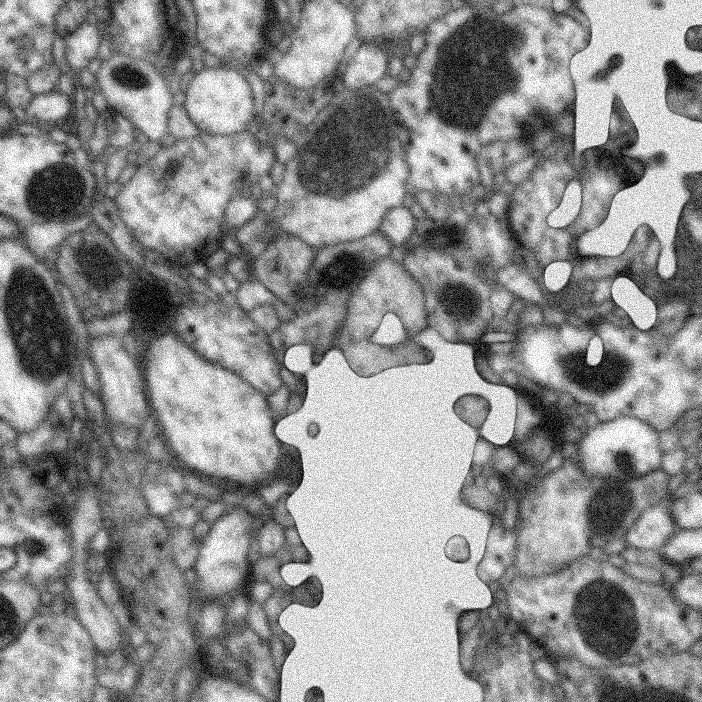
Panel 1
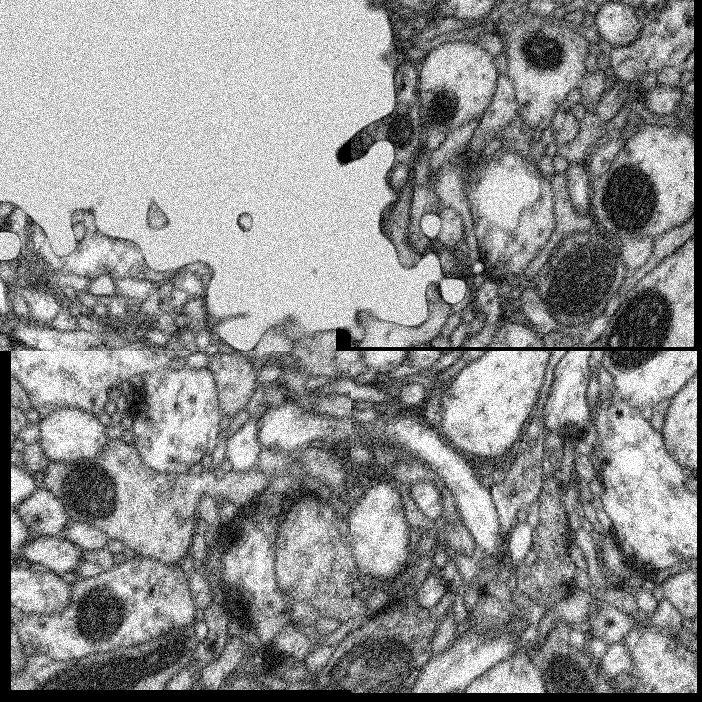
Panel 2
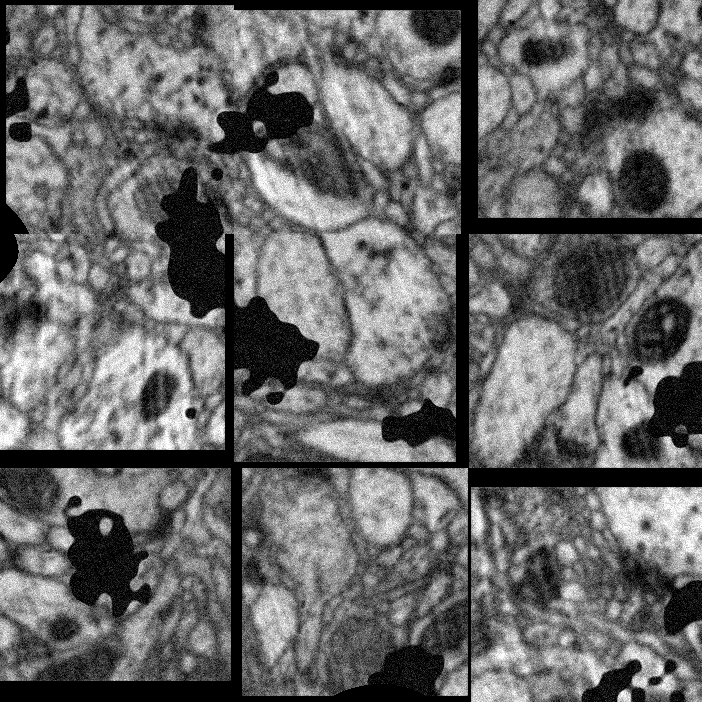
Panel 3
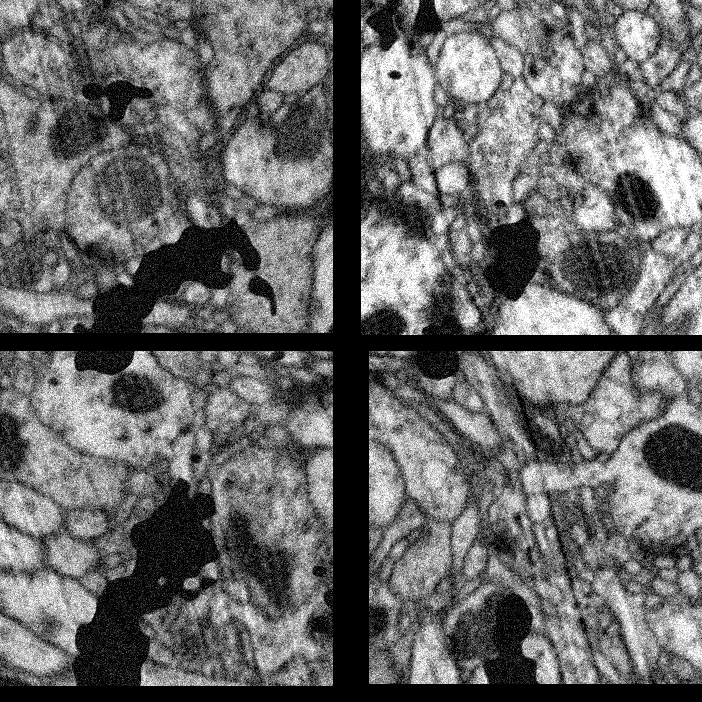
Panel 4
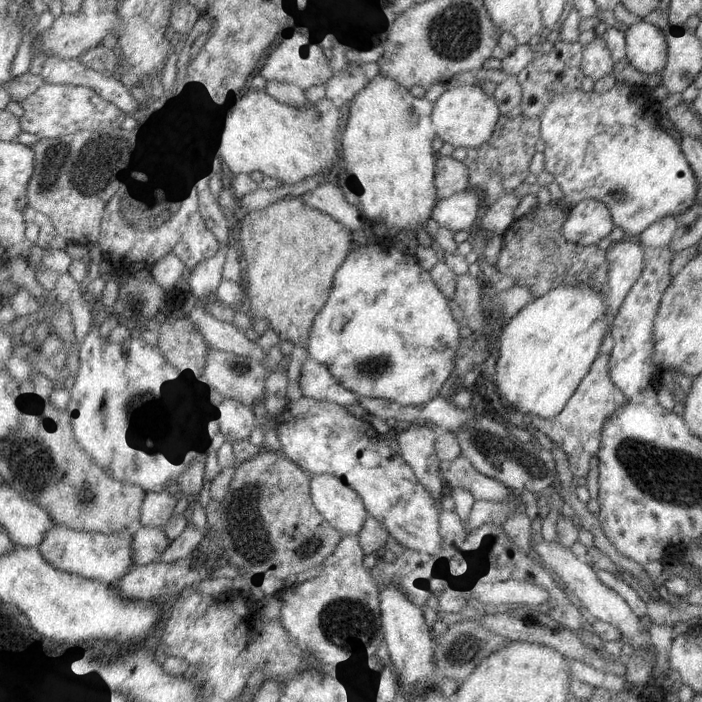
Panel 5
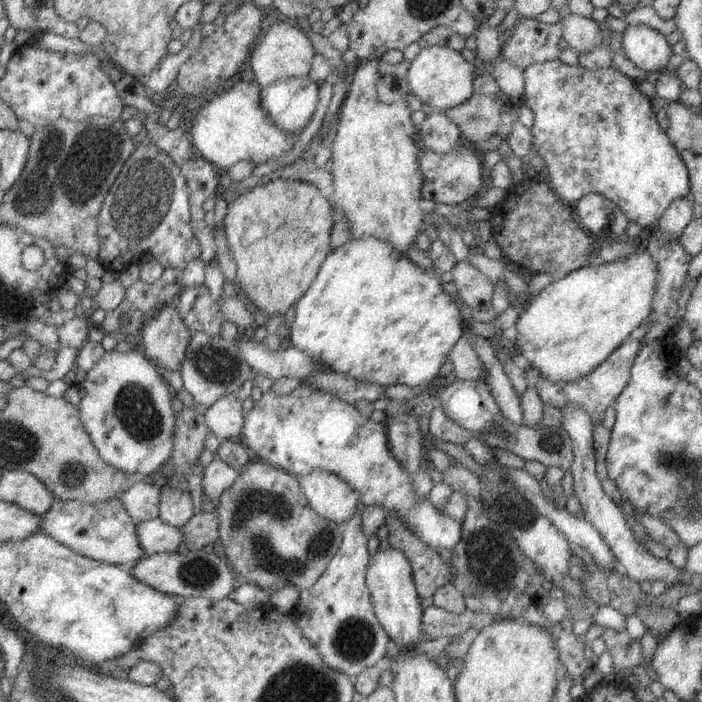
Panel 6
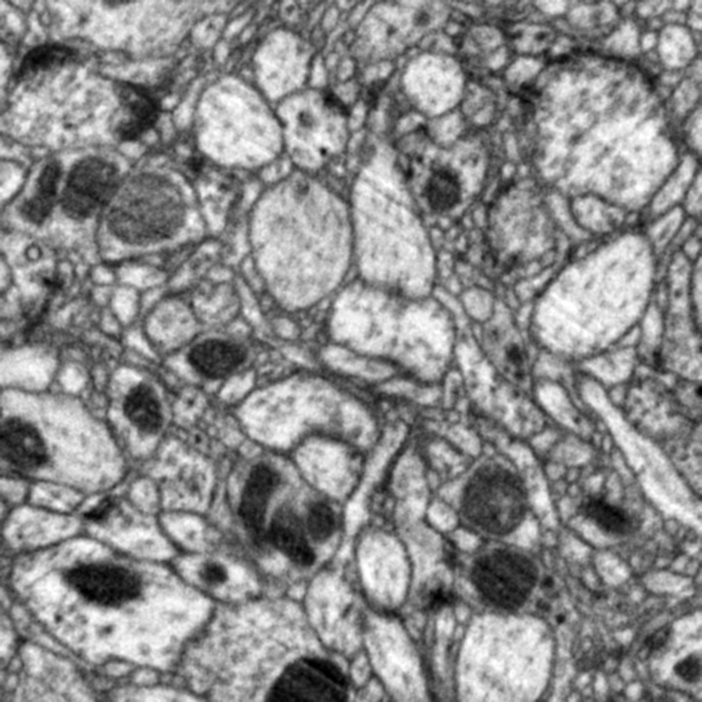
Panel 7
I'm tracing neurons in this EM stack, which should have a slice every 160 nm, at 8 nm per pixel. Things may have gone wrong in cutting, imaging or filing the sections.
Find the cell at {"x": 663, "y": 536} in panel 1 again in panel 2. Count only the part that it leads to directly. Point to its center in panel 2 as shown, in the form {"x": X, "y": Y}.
{"x": 89, "y": 537}

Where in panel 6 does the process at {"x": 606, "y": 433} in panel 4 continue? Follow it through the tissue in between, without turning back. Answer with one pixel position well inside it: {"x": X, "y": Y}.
{"x": 596, "y": 391}

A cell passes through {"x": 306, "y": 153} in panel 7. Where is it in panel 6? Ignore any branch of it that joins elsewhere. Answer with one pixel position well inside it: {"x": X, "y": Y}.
{"x": 292, "y": 102}

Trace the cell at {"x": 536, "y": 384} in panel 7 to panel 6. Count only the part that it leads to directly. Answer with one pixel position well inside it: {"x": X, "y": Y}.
{"x": 636, "y": 563}

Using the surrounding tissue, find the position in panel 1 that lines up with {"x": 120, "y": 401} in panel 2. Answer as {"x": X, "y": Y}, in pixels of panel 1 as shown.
{"x": 593, "y": 410}

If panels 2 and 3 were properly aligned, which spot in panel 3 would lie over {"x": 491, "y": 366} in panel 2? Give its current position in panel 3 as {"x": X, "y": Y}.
{"x": 508, "y": 378}

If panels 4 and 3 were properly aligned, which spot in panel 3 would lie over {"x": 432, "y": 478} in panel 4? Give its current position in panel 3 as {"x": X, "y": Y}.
{"x": 431, "y": 495}

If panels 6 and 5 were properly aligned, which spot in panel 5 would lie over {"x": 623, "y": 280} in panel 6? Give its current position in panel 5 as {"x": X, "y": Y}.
{"x": 609, "y": 284}

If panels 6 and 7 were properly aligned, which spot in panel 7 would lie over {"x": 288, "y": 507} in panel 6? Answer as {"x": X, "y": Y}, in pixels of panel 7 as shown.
{"x": 288, "y": 493}

